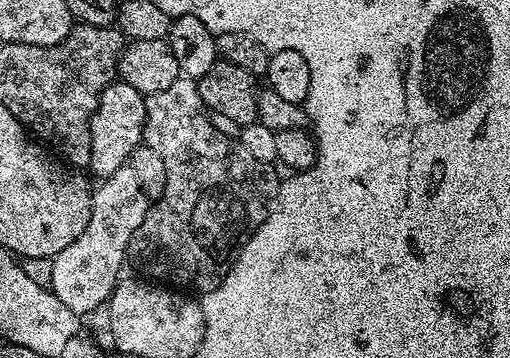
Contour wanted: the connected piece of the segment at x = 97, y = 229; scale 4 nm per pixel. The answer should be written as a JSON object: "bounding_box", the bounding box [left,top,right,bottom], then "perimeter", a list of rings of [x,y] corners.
{"bounding_box":[48,166,151,314],"perimeter":[[[132,166],[115,170],[115,174],[100,181],[92,193],[91,222],[87,222],[87,230],[83,230],[83,234],[75,238],[67,250],[52,257],[53,269],[49,272],[48,280],[59,302],[63,302],[67,310],[78,314],[93,312],[108,301],[113,287],[122,279],[121,267],[127,264],[129,243],[143,226],[145,215],[151,207],[151,201]]]}

